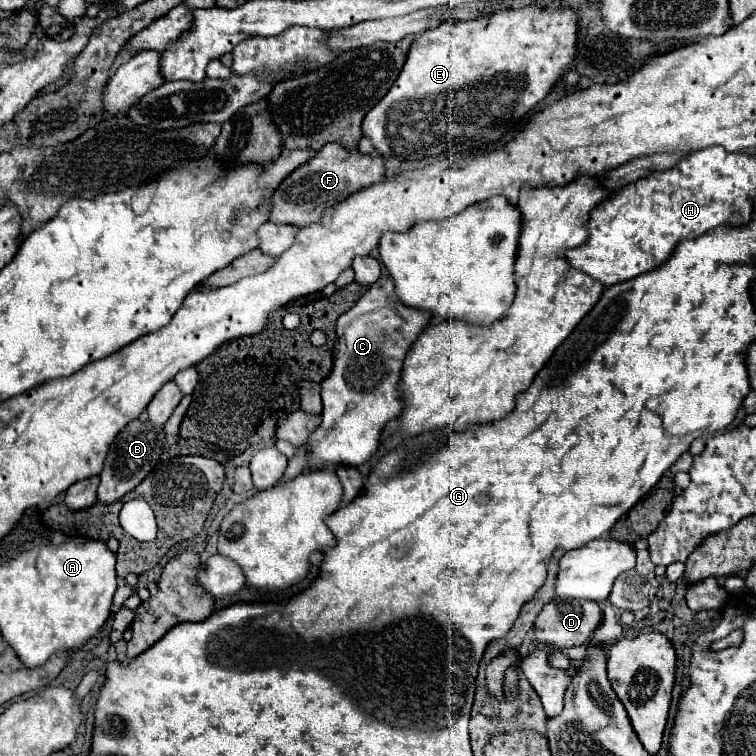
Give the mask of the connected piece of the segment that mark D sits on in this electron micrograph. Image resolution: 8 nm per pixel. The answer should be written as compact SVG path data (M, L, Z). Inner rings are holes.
M553 599L543 607L535 621L535 639L543 643L553 643L555 647L575 647L583 645L589 635L603 623L603 611L595 601L579 601L579 599Z

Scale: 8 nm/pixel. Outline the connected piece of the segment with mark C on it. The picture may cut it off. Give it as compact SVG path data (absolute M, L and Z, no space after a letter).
M379 277L343 317L337 319L337 345L331 375L321 383L323 421L307 439L309 467L305 471L335 465L359 467L377 451L383 425L401 413L397 381L407 349L429 325L431 315L405 307L395 299L393 281Z

